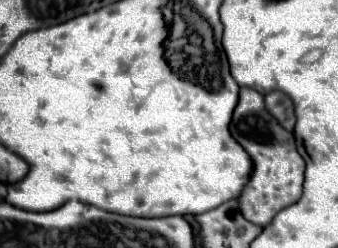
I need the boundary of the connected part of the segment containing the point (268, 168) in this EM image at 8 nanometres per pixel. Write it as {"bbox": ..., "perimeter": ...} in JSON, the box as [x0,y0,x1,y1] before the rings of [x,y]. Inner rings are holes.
{"bbox":[230,88,306,228],"perimeter":[[[240,88],[240,102],[234,110],[230,132],[254,162],[250,182],[240,194],[240,210],[246,220],[264,228],[282,208],[300,200],[306,168],[304,158],[296,150],[294,134],[280,126],[280,122],[266,110],[264,96],[252,88]]]}

